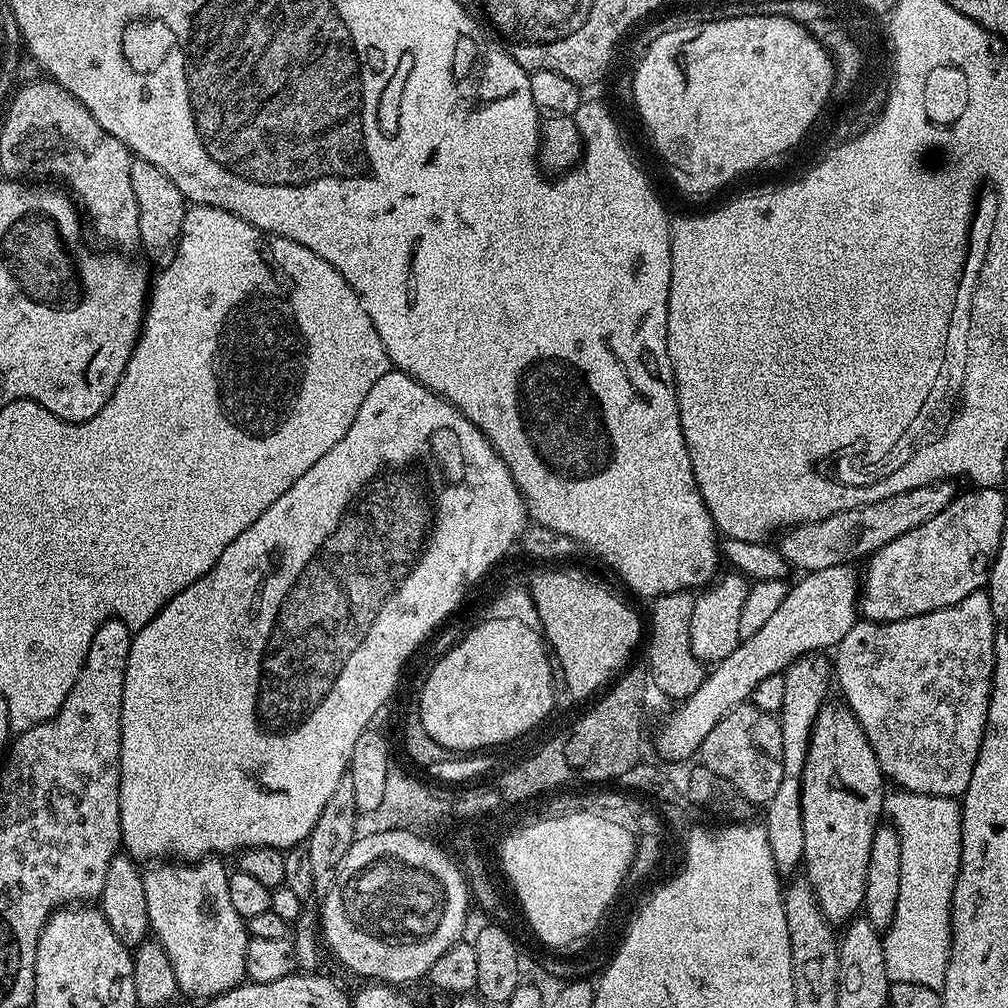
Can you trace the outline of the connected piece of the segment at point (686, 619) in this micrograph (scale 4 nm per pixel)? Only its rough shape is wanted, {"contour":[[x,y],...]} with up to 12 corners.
{"contour":[[691,591],[655,597],[650,684],[673,702],[702,686],[690,650]]}

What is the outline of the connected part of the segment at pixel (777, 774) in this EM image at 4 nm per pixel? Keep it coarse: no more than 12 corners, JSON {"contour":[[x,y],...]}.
{"contour":[[739,704],[706,734],[699,763],[753,806],[784,773],[777,721]]}

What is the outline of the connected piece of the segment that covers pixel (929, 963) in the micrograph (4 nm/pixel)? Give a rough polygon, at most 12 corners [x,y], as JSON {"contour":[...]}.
{"contour":[[889,791],[902,882],[892,984],[943,989],[961,801]]}

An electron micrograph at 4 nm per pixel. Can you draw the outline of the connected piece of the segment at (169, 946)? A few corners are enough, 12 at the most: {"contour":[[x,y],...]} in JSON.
{"contour":[[220,858],[143,869],[177,989],[245,979],[248,926]]}

